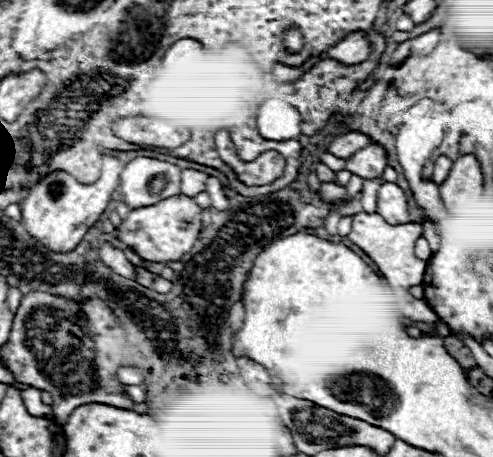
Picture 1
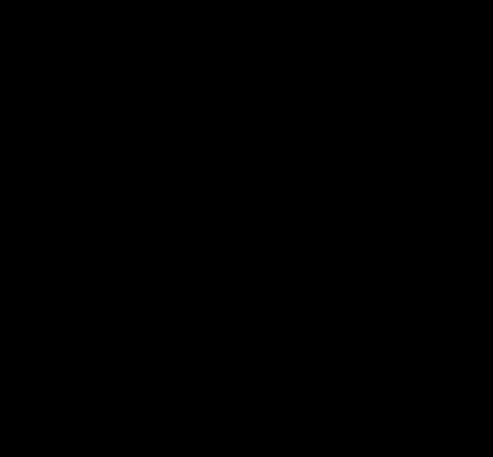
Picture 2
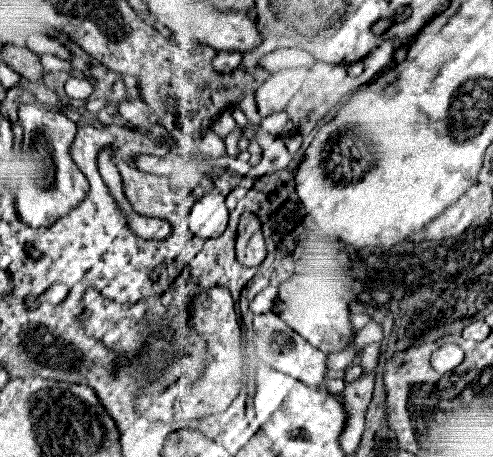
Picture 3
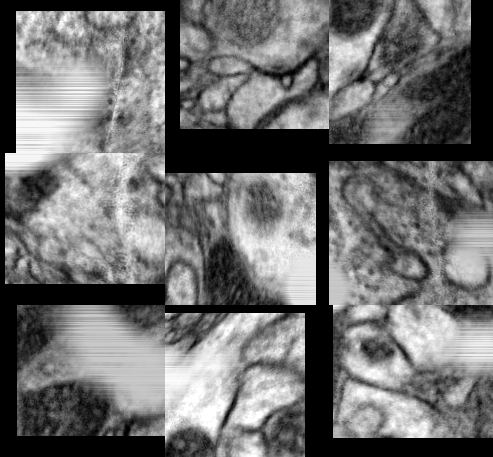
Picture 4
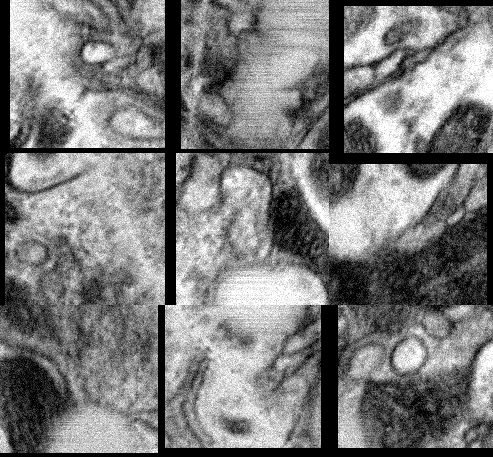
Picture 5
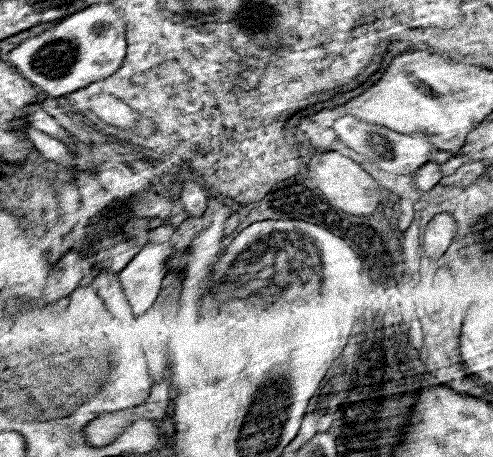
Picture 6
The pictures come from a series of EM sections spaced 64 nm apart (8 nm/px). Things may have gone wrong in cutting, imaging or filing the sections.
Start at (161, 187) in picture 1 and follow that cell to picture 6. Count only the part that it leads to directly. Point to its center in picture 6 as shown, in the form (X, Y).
(395, 152)

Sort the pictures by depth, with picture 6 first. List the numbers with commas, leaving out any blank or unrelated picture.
6, 5, 3, 4, 1

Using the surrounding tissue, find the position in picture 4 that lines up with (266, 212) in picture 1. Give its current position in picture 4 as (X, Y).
(222, 277)

